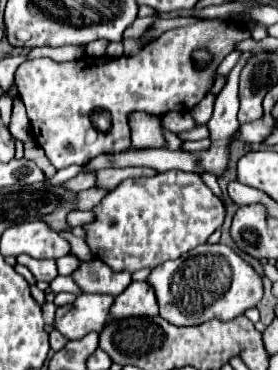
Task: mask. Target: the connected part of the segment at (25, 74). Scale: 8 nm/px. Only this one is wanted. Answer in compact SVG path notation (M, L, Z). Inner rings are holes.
M202 19L194 25L172 29L162 33L156 41L148 43L138 55L134 57L82 57L76 61L56 63L52 59L40 57L40 59L28 59L16 69L16 85L18 93L26 105L28 119L34 131L34 137L38 145L44 149L46 157L56 169L64 169L70 165L86 165L92 157L102 153L122 153L130 149L130 127L128 127L128 115L132 111L146 111L150 115L164 115L166 111L190 111L194 105L198 105L206 93L212 89L216 79L216 67L222 63L222 59L234 51L234 45L250 39L250 31L254 25L260 25L258 21L240 21L240 19ZM194 51L208 51L210 63L206 67L198 67L192 53ZM100 109L110 111L110 127L102 131L98 123L94 121L92 113L98 113Z

